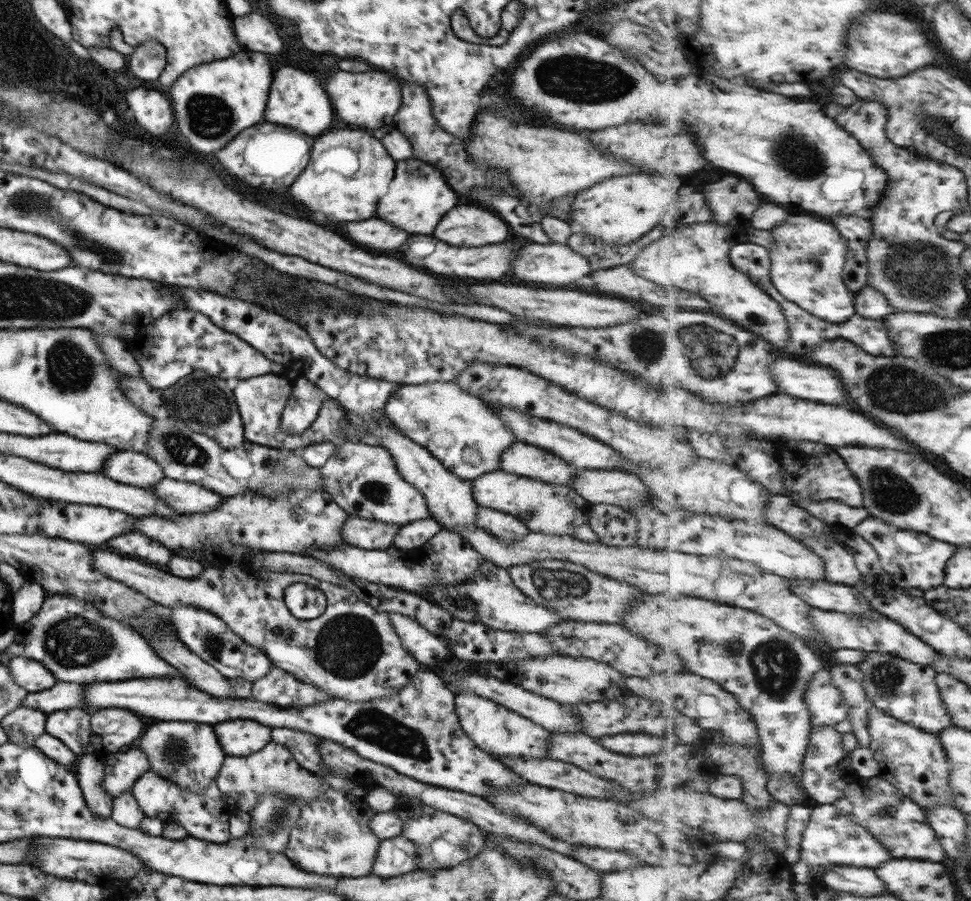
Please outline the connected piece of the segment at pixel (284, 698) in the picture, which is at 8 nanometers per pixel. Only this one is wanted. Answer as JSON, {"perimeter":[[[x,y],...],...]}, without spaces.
{"perimeter":[[[272,666],[265,676],[251,683],[250,697],[287,709],[291,706],[311,706],[333,699],[317,687],[299,682],[292,674],[276,666]]]}

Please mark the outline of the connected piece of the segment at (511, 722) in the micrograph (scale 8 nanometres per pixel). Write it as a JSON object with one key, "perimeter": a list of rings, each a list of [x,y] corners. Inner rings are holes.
{"perimeter":[[[466,692],[453,695],[453,709],[457,715],[459,726],[472,740],[472,743],[489,755],[497,756],[523,756],[523,758],[547,758],[545,744],[549,732],[541,726],[535,726],[527,718],[507,710],[492,700],[481,698],[476,694]]]}

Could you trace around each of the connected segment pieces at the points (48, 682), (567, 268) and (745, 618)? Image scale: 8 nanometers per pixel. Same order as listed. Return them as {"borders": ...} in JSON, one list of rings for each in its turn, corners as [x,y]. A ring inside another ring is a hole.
{"borders":[[[[22,656],[11,657],[7,664],[11,678],[28,693],[47,690],[55,684],[55,678],[40,662]]],[[[525,244],[513,260],[511,276],[521,282],[563,286],[591,272],[587,260],[563,244]]],[[[645,594],[640,599],[629,602],[620,624],[625,630],[666,652],[675,651],[684,662],[686,670],[714,680],[734,694],[740,705],[752,714],[757,723],[765,769],[781,779],[803,780],[803,762],[810,749],[813,729],[812,717],[804,696],[813,675],[828,668],[807,641],[796,633],[781,628],[777,622],[763,614],[679,594]]]]}

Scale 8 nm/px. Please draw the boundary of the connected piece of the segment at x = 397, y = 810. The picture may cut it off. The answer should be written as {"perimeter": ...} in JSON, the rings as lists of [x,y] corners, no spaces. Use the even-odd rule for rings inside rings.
{"perimeter":[[[397,797],[392,808],[393,813],[400,818],[400,836],[411,841],[418,850],[417,870],[429,871],[439,868],[457,866],[464,860],[473,858],[485,843],[485,834],[475,827],[472,822],[425,807],[415,799]]]}

